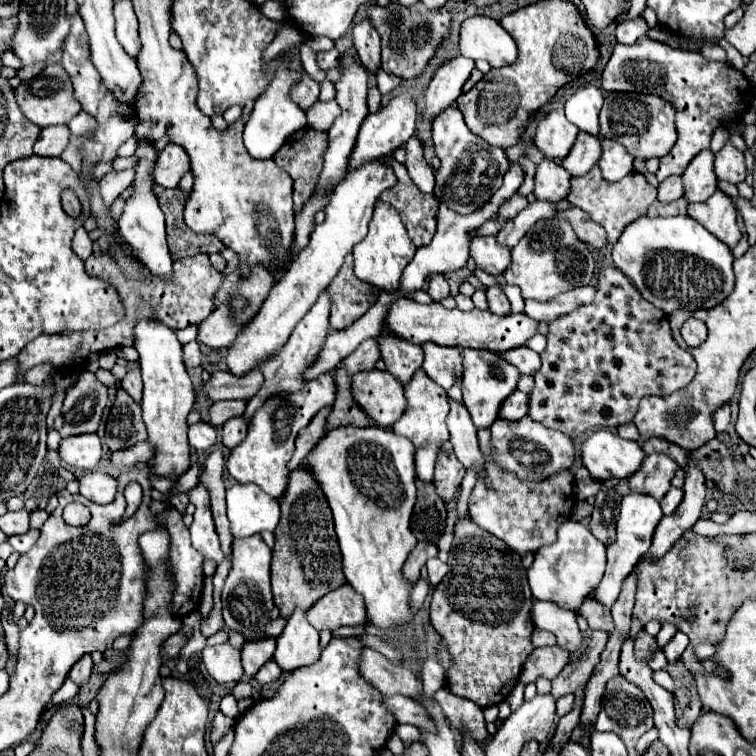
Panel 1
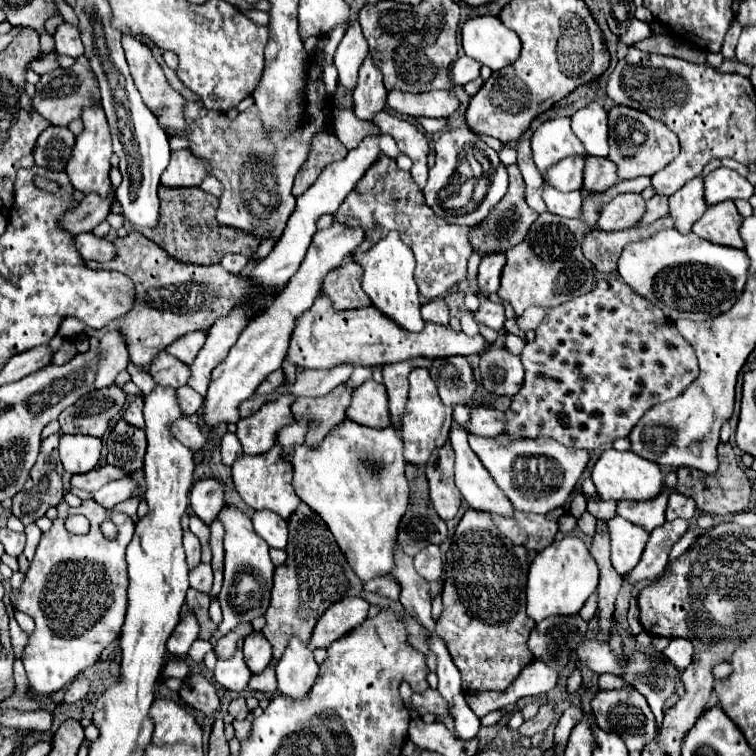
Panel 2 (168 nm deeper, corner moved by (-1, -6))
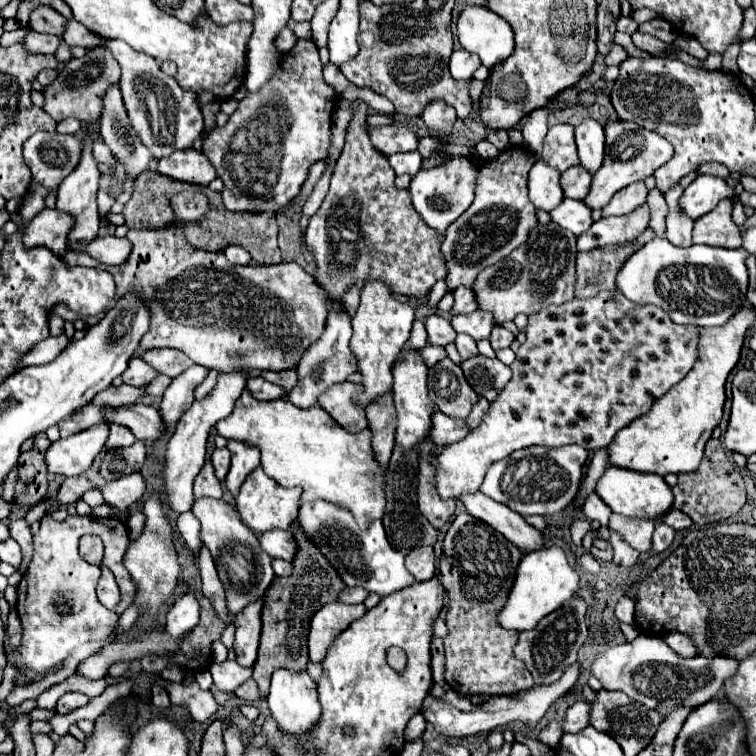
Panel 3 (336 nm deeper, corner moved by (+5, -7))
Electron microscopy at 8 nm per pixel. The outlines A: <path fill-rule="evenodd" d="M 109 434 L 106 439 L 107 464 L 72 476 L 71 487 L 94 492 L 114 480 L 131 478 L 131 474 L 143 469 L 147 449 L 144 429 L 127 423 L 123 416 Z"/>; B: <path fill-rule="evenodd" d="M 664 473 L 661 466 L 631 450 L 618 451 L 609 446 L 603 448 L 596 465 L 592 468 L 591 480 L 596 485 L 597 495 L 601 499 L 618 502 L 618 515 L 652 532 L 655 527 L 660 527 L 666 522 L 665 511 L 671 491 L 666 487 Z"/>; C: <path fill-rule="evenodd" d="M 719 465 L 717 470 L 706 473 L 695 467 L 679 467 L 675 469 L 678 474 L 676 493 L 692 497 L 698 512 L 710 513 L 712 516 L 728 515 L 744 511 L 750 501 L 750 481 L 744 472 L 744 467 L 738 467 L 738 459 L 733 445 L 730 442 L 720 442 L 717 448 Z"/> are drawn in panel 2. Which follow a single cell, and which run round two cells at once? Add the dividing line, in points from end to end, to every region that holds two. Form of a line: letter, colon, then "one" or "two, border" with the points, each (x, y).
A: two, border (107, 464), (119, 466), (130, 474)
B: two, border (665, 484), (651, 498), (639, 500), (620, 499), (617, 501)
C: one

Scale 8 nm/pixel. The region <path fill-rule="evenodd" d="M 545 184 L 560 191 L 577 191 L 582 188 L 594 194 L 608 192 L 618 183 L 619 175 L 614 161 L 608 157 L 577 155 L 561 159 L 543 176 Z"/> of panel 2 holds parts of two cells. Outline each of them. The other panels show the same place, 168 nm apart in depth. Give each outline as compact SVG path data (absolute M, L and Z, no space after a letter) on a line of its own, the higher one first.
M587 154L561 159L543 176L545 184L552 184L552 187L564 192L582 190L586 162Z
M587 156L584 166L584 186L594 194L608 192L618 183L619 175L614 161L608 157Z

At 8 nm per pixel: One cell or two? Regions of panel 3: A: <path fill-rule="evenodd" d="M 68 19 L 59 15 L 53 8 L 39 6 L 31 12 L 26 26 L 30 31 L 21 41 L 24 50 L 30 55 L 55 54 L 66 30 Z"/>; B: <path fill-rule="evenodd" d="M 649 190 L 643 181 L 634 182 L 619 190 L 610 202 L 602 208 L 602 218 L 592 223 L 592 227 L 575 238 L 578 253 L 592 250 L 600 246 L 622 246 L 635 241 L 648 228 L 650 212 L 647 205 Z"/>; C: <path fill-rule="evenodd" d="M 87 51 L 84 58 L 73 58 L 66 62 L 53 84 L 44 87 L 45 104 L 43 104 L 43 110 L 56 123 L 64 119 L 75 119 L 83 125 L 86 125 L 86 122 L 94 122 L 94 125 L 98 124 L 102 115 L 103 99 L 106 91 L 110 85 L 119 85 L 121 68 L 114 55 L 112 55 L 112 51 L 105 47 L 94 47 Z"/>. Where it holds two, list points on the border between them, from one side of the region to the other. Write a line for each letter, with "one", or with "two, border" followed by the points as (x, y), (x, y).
A: two, border (30, 29), (45, 33), (60, 37)
B: two, border (646, 203), (639, 205), (628, 213), (602, 217)
C: one

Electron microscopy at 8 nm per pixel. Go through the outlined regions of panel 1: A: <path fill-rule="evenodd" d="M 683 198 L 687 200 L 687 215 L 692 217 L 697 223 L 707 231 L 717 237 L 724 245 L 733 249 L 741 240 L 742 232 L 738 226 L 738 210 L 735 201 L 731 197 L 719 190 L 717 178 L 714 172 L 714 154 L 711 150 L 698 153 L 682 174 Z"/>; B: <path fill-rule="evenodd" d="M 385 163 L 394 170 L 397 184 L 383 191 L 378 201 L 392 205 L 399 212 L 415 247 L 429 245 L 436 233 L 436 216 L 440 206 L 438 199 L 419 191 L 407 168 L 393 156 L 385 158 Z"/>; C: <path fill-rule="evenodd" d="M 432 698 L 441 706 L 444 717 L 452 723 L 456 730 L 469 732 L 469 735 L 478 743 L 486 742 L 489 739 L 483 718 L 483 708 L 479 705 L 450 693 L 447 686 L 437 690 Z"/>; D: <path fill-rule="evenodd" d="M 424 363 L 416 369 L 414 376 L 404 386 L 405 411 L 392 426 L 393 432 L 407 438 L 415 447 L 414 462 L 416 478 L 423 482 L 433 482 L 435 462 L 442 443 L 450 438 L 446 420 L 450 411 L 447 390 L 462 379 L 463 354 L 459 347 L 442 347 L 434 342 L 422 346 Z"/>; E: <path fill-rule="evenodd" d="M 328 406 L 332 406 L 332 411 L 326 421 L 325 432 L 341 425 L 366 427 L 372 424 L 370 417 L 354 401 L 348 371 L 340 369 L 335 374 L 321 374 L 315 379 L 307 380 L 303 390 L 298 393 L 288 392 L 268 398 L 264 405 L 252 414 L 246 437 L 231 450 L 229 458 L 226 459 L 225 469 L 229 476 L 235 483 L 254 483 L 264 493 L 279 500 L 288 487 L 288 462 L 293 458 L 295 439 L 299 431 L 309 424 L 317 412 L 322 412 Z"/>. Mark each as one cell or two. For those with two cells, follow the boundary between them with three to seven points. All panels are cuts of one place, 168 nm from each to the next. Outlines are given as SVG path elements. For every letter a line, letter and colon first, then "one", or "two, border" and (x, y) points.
A: two, border (718, 188), (702, 202), (690, 202), (688, 204)
B: one
C: one
D: two, border (422, 367), (422, 370), (435, 383), (446, 390)
E: two, border (333, 374), (335, 397), (332, 405)

